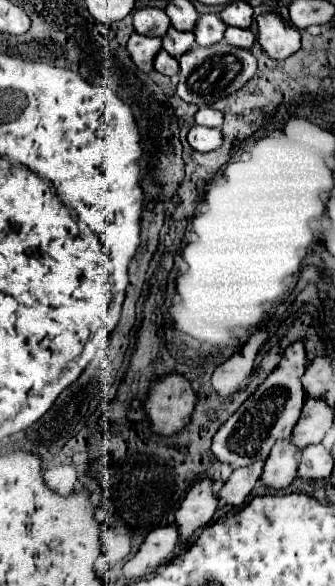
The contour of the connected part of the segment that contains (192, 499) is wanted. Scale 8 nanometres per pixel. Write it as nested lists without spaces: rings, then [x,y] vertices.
[[[203,478],[195,482],[187,492],[185,500],[181,502],[179,510],[175,512],[175,522],[179,524],[181,540],[187,542],[195,530],[209,524],[217,506],[219,506],[219,500],[213,490],[213,480]]]

